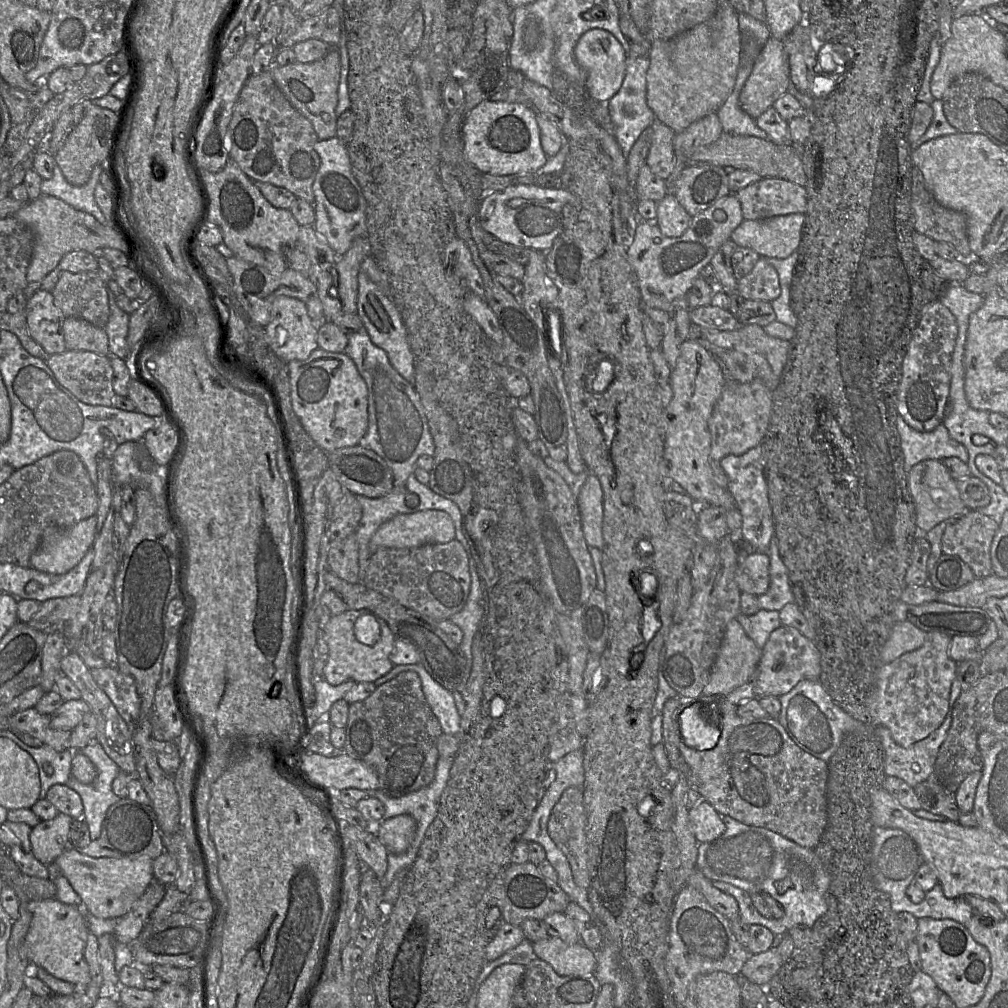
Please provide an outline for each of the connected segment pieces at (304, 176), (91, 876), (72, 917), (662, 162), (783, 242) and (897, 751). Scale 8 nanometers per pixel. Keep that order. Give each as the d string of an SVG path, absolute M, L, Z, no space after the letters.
M272 71L251 74L235 103L226 147L229 159L252 181L282 187L314 206L313 183L321 165L314 149L319 138L311 122L298 112L276 85Z
M68 847L54 863L80 896L88 911L98 918L120 918L144 894L154 879L152 859L91 857L74 847Z
M44 899L30 900L28 909L32 919L24 939L24 949L31 966L41 967L54 977L77 987L86 987L91 980L89 966L84 959L89 930L78 907L56 899Z
M654 121L650 128L651 145L645 164L655 175L667 180L675 165L674 132L660 121Z
M788 214L765 219L746 220L732 232L731 240L750 248L760 257L786 258L797 250L805 214Z
M954 680L951 686L949 697L949 710L941 726L928 737L920 740L908 748L898 745L892 738L889 729L878 726L875 734L878 737L884 750L884 773L886 776L893 776L904 780L910 787L915 788L918 784L934 777L935 761L939 749L947 737L952 723L952 710L960 694L963 692L959 680Z

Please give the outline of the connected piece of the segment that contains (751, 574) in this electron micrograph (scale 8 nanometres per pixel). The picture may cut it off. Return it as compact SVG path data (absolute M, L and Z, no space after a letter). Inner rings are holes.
M764 552L743 554L736 570L736 583L741 592L759 596L770 585L770 561Z

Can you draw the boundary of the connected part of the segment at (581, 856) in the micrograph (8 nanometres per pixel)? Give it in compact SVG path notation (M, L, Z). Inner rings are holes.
M567 788L552 809L548 821L548 833L557 847L564 853L571 866L576 884L588 890L590 886L590 871L586 837L586 807L582 788Z

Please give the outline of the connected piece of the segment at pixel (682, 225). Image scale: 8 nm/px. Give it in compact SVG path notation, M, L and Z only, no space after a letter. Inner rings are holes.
M669 192L658 202L655 222L666 237L680 237L683 235L689 227L691 218L673 192Z

